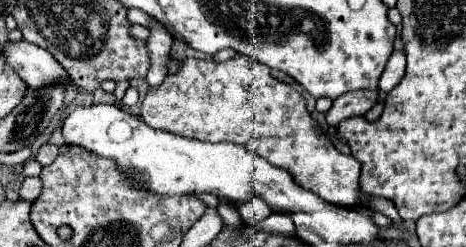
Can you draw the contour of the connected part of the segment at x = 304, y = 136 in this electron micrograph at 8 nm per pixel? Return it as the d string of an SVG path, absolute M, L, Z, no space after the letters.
M244 54L228 62L184 58L178 70L168 74L158 88L148 88L142 120L160 130L206 142L234 142L246 146L270 164L290 172L294 182L336 206L358 204L360 162L346 156L324 136L308 114L306 102L290 84L276 80L270 68Z

